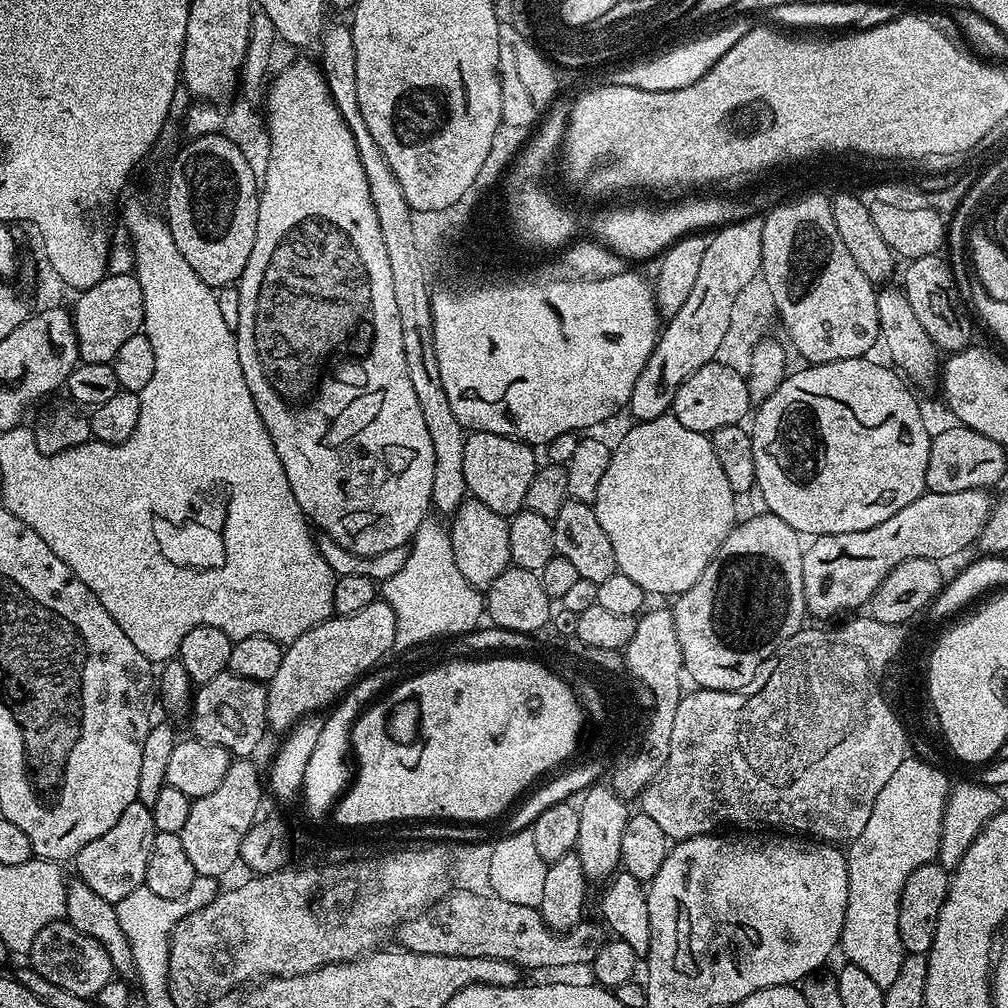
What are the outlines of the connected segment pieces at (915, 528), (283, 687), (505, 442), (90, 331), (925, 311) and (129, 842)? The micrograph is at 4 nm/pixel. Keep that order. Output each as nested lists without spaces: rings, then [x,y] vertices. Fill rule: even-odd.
[[[978,489],[963,490],[962,493],[936,493],[928,490],[917,500],[910,502],[910,506],[902,506],[898,514],[886,518],[886,522],[870,526],[870,530],[815,537],[805,547],[802,558],[805,609],[811,615],[813,612],[816,616],[836,616],[839,612],[848,612],[851,608],[862,607],[863,604],[865,607],[871,601],[874,590],[882,586],[882,582],[894,566],[910,558],[930,558],[944,562],[947,561],[947,556],[956,556],[968,547],[972,548],[991,516],[994,500],[988,495],[987,491]]]
[[[375,600],[354,615],[335,615],[324,620],[291,641],[284,649],[282,666],[278,666],[274,678],[266,684],[267,727],[272,732],[287,734],[300,720],[335,705],[358,679],[392,652],[396,622],[391,606],[383,600]]]
[[[469,431],[464,437],[462,474],[466,474],[471,499],[482,502],[482,506],[490,506],[490,510],[499,516],[515,516],[524,508],[526,490],[530,490],[530,482],[534,482],[538,467],[531,451],[535,452],[523,439],[515,436]]]
[[[109,274],[102,278],[102,282],[83,289],[77,296],[80,297],[77,298],[76,305],[71,305],[70,311],[78,338],[80,359],[86,363],[111,364],[125,342],[130,342],[130,338],[134,338],[134,334],[143,329],[142,286],[136,281],[135,275]]]
[[[927,255],[907,263],[902,289],[916,317],[930,336],[936,348],[944,354],[960,352],[971,345],[972,322],[967,307],[959,296],[951,265],[941,255]],[[966,309],[966,310],[965,310]]]
[[[139,802],[126,806],[122,810],[118,822],[106,830],[94,842],[86,842],[82,850],[74,857],[75,875],[94,894],[106,898],[106,902],[116,905],[126,898],[126,894],[134,894],[134,890],[144,887],[146,878],[146,862],[150,862],[150,846],[154,846],[157,831],[154,826],[154,814],[151,807]]]

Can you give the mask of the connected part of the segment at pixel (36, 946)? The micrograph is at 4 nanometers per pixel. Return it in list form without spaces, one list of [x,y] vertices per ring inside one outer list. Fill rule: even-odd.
[[[67,919],[50,922],[50,926],[42,926],[38,930],[38,938],[26,953],[27,963],[46,982],[54,982],[54,986],[62,986],[62,990],[70,990],[70,994],[78,994],[89,998],[96,997],[106,986],[106,982],[114,979],[110,954],[102,945],[90,938],[90,934],[82,934],[82,930],[74,930]]]

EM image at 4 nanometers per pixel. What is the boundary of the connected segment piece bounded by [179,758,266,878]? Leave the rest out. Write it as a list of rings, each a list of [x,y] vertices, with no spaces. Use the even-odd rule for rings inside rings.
[[[252,758],[233,759],[232,765],[226,770],[222,782],[211,794],[197,796],[190,806],[190,814],[186,817],[186,826],[182,826],[179,832],[182,838],[182,847],[186,849],[186,855],[190,858],[197,876],[214,876],[223,878],[228,871],[240,860],[242,850],[242,838],[251,830],[258,819],[256,811],[260,808],[260,799],[266,796],[265,789],[260,789],[260,776],[256,773],[256,760]]]

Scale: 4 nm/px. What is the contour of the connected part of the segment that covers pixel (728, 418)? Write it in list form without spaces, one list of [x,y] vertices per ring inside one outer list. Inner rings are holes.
[[[713,362],[694,370],[682,386],[674,393],[671,415],[682,422],[689,430],[711,434],[722,426],[734,426],[741,423],[748,412],[748,404],[753,403],[752,395],[748,393],[748,382],[743,371],[731,368],[728,364]]]

